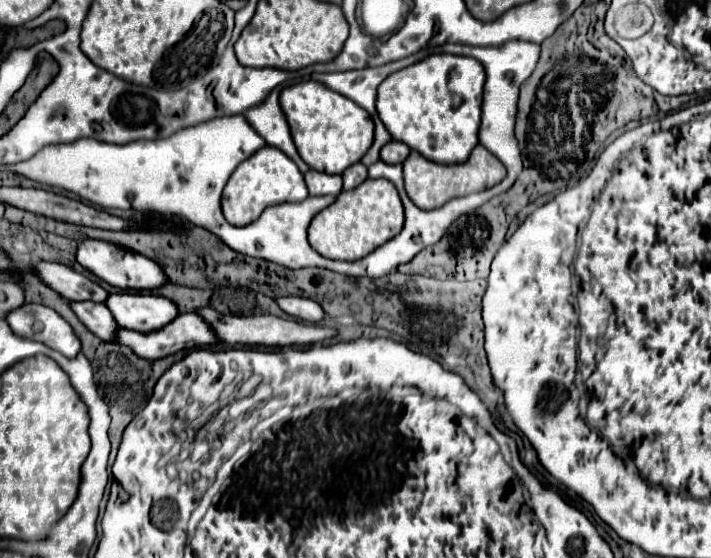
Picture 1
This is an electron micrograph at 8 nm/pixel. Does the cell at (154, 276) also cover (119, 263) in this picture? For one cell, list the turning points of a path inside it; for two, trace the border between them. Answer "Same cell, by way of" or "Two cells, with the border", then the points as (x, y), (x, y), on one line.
Same cell, by way of (136, 271)

